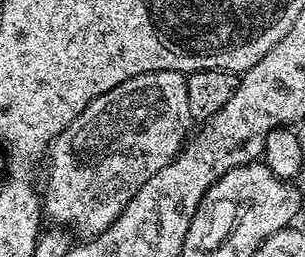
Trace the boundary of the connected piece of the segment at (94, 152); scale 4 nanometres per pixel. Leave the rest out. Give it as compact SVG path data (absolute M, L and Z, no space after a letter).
M155 70L134 76L118 88L98 96L65 130L50 147L52 172L48 176L48 191L42 194L42 210L53 218L53 223L71 228L80 236L101 234L130 204L130 200L162 168L180 153L189 137L188 125L194 122L190 100L186 100L187 77L179 70Z

